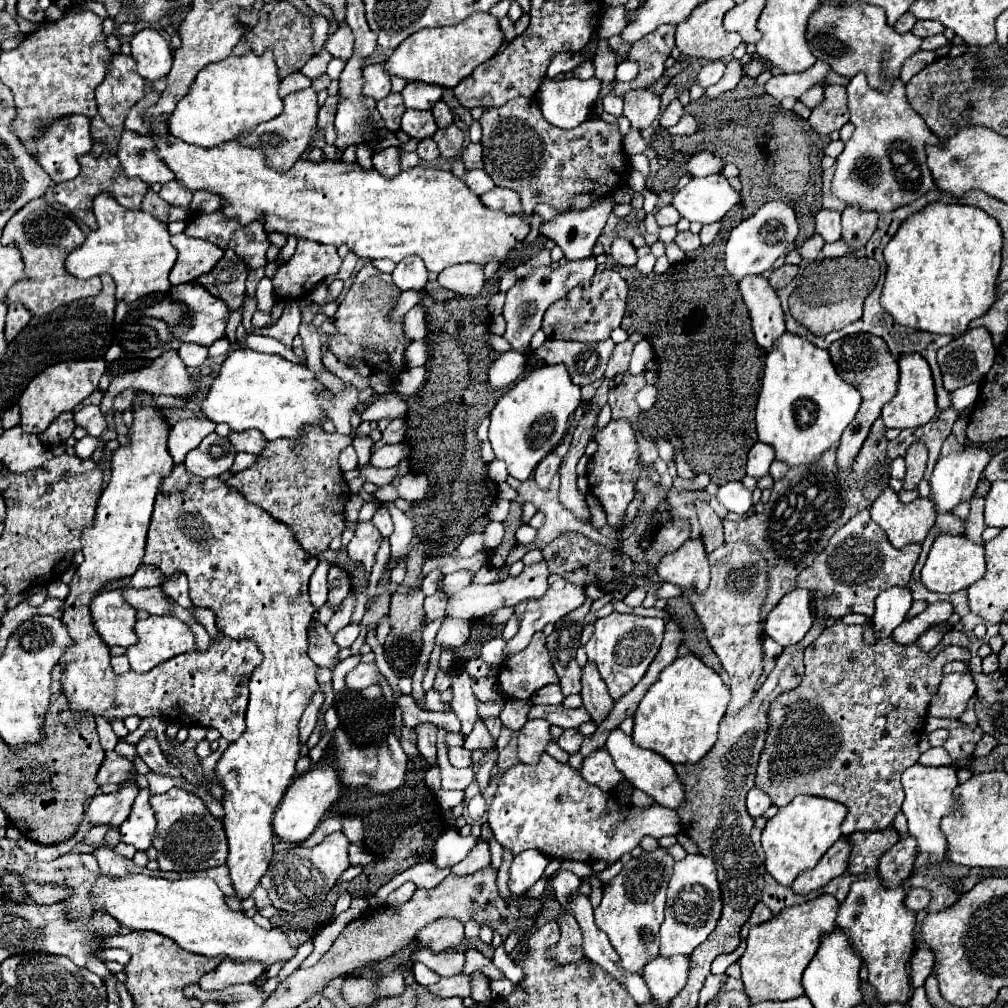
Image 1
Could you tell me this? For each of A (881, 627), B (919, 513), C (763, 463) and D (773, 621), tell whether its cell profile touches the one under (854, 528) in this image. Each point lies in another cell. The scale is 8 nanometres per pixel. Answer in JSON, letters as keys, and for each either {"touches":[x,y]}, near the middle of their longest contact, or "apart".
{"A":{"touches":[882,591]},"B":{"touches":[886,535]},"C":"apart","D":{"touches":[810,592]}}

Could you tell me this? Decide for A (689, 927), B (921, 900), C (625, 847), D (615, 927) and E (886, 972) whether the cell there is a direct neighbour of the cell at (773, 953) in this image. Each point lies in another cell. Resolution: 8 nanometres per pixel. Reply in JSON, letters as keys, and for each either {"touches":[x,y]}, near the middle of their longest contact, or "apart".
{"A":"apart","B":"apart","C":"apart","D":"apart","E":{"touches":[836,915]}}

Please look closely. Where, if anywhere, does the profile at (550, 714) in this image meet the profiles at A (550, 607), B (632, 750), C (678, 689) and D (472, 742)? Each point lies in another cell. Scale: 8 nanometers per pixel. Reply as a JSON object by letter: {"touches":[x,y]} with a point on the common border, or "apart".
{"A":"apart","B":"apart","C":"apart","D":"apart"}

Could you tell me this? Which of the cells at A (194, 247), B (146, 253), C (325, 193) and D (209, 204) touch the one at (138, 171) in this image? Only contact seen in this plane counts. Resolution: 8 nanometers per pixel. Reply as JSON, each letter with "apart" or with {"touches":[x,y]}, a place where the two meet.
{"A":"apart","B":"apart","C":{"touches":[163,159]},"D":"apart"}

